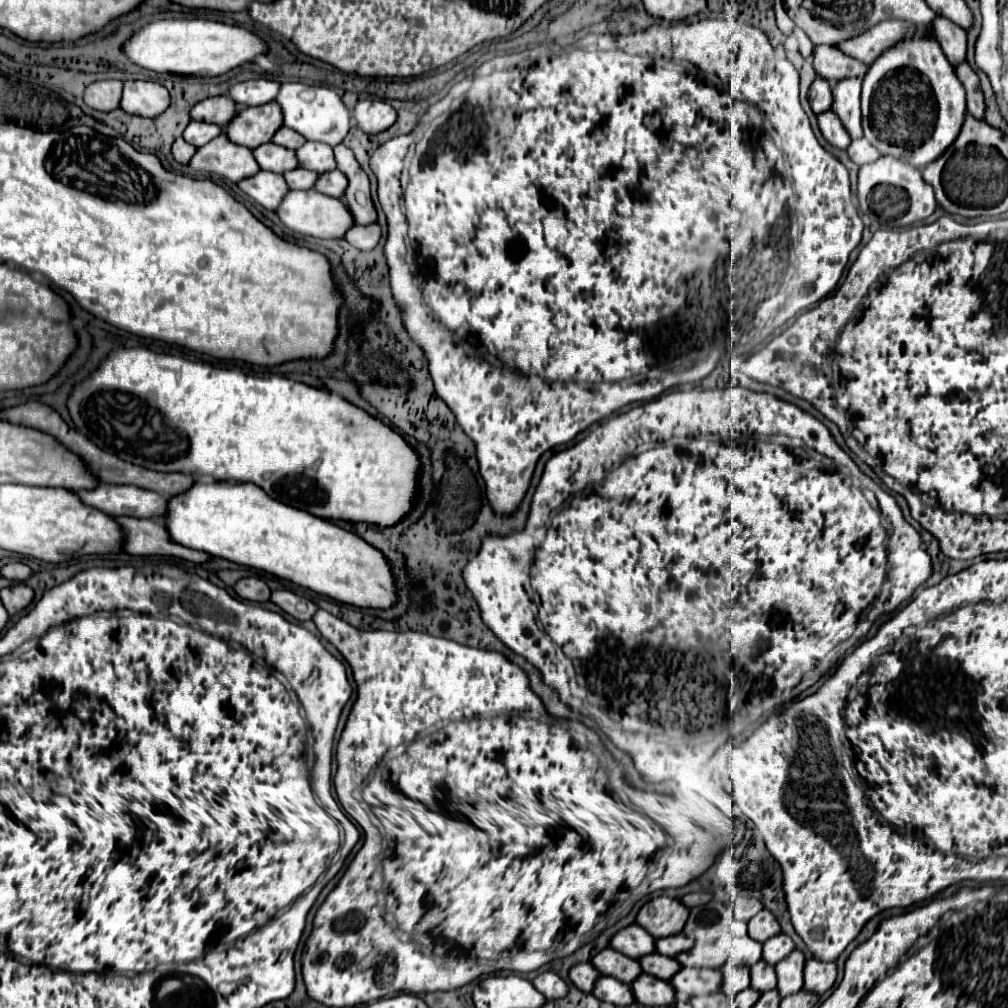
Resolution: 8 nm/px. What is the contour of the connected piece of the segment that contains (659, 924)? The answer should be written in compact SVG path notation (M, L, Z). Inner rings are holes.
M657 896L641 908L637 924L645 928L655 940L659 940L665 936L679 934L687 922L687 916L689 908L683 906L679 900Z

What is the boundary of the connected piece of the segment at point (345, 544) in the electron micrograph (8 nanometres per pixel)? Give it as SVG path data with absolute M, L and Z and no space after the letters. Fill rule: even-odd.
M197 480L189 492L169 500L165 526L173 534L173 540L177 540L187 548L203 550L211 556L219 556L241 566L265 570L277 578L309 588L337 602L351 604L357 608L373 608L373 610L387 610L397 604L395 574L381 550L373 548L357 534L329 520L311 516L305 510L297 510L273 500L255 484L209 484Z

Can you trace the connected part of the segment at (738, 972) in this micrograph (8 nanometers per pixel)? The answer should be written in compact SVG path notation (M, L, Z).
M723 966L723 992L735 998L741 990L749 988L749 968L747 966Z

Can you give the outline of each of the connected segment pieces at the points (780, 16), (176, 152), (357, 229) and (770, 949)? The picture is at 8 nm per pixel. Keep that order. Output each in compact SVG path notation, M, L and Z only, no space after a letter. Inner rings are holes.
M777 6L775 8L775 14L777 14L777 26L779 30L785 34L785 36L791 36L795 32L795 24L793 20L787 16L787 12L783 10L783 6Z
M177 138L175 140L175 144L173 144L173 156L175 156L175 160L179 162L179 164L189 164L189 160L191 160L191 156L195 154L195 146L191 146L191 144L187 144L183 138Z
M377 222L367 224L367 226L353 226L347 234L345 240L359 248L359 250L373 250L381 238L381 226Z
M777 934L777 936L773 936L771 940L767 940L763 944L763 960L775 966L783 958L787 958L793 950L795 950L793 940L789 936L785 936L785 934Z

